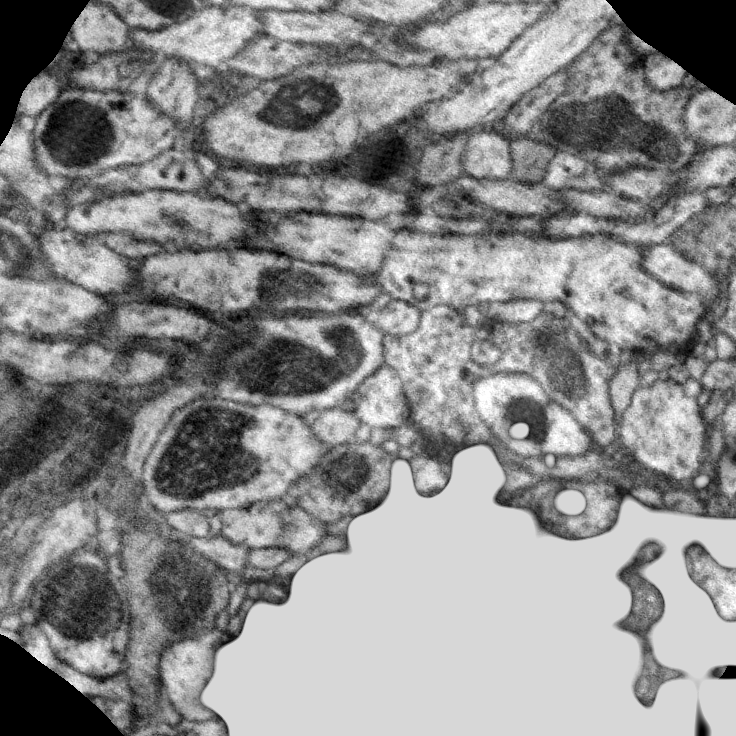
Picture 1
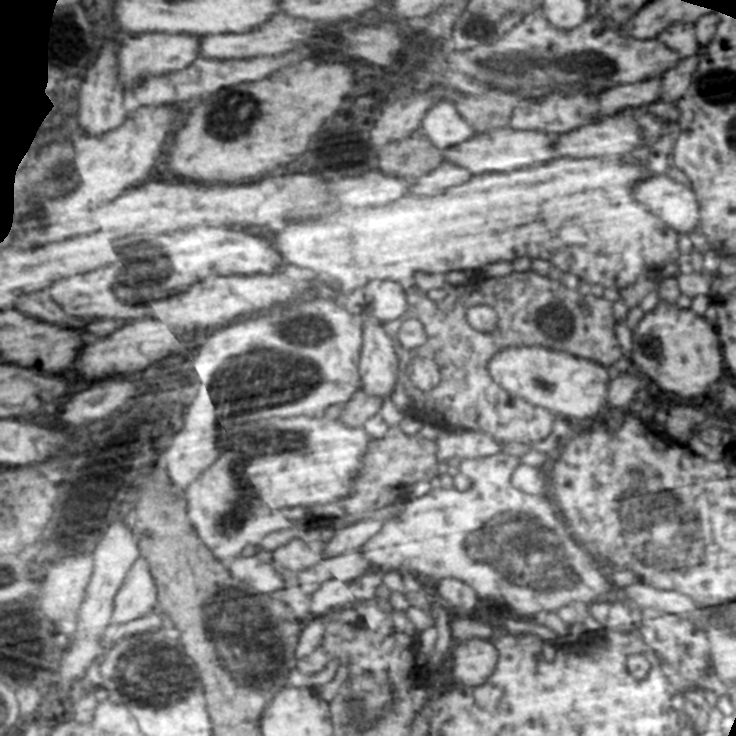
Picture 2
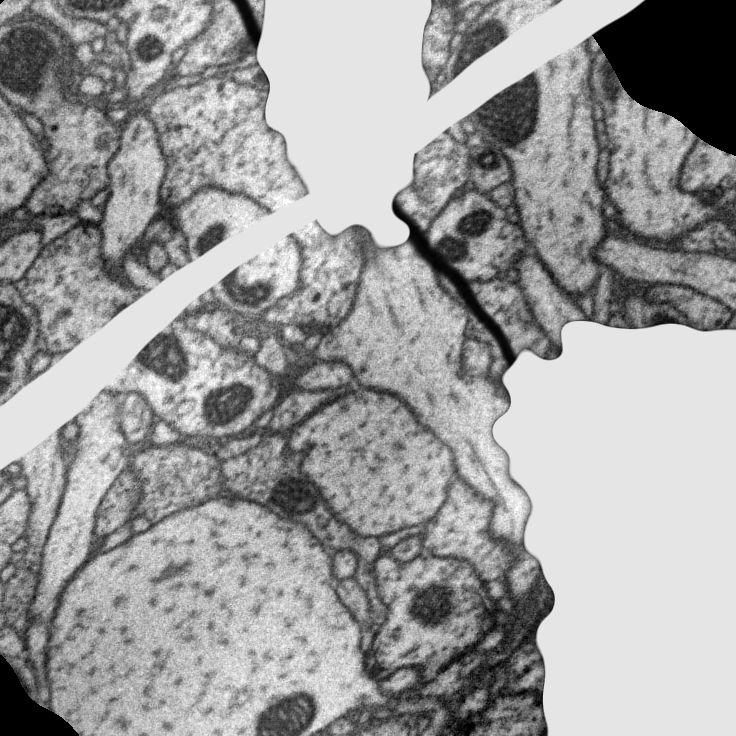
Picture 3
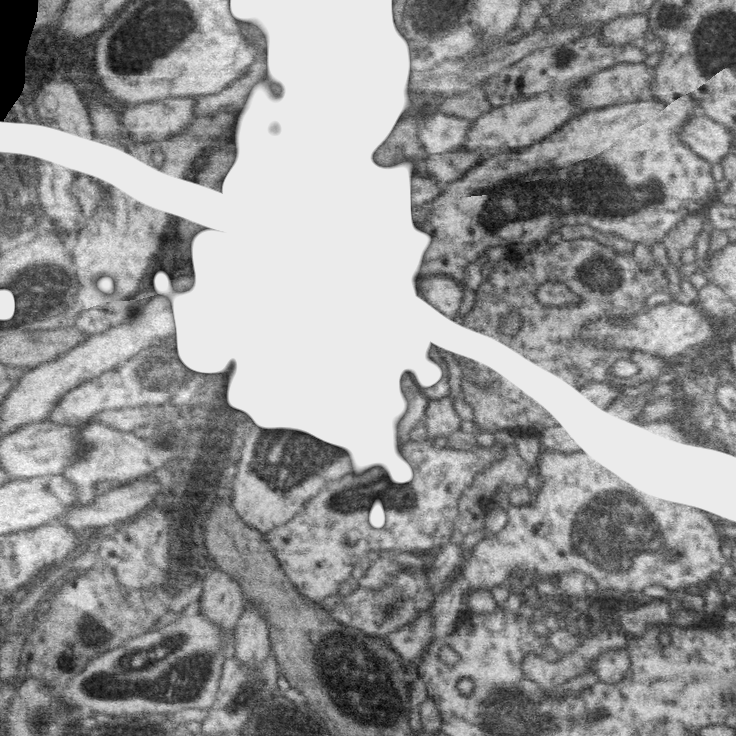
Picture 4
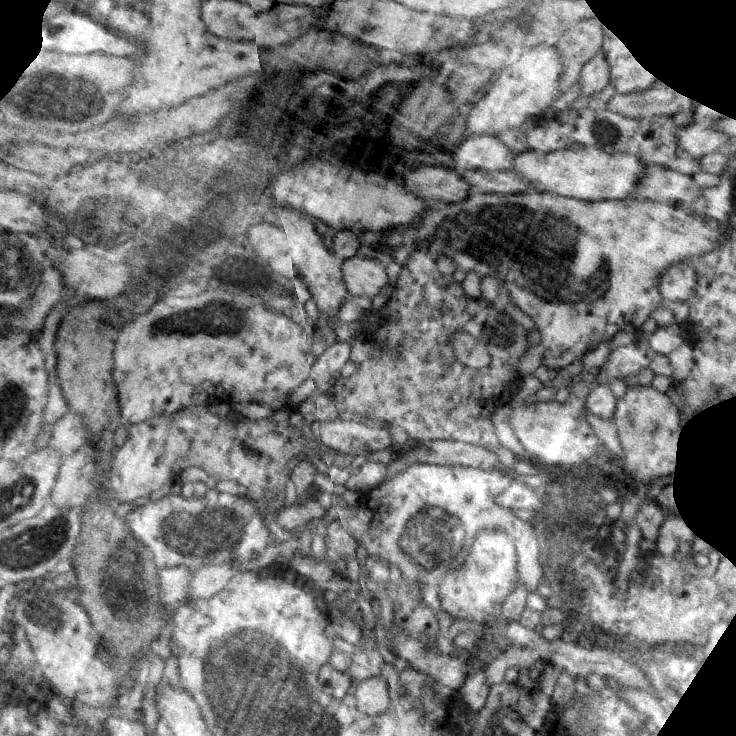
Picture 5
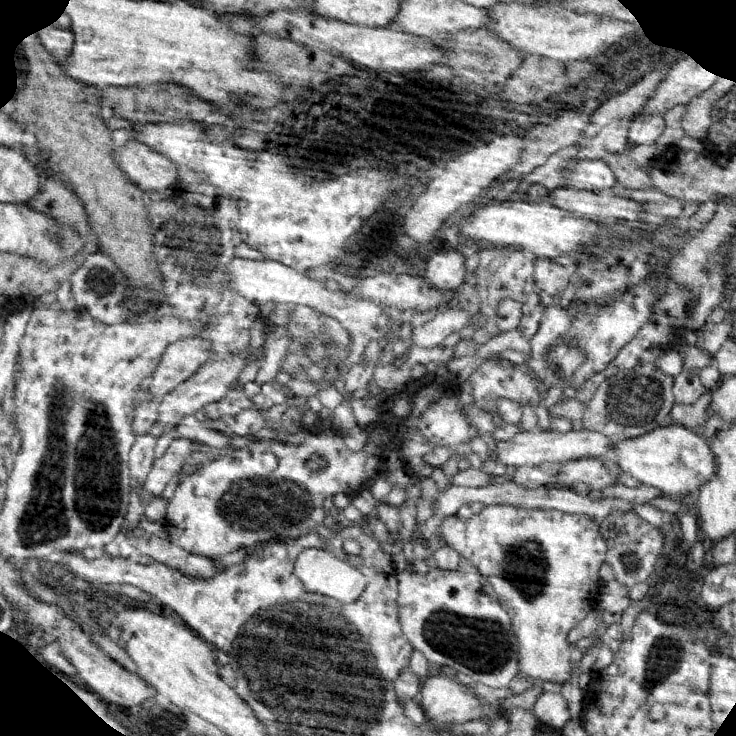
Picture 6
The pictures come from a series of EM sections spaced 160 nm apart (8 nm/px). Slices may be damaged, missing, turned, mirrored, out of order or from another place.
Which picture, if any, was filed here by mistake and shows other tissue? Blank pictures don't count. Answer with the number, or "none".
3

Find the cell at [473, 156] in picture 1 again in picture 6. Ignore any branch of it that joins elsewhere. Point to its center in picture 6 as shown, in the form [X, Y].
[597, 175]

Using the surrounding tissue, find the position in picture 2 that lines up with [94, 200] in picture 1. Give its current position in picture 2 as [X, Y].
[67, 282]

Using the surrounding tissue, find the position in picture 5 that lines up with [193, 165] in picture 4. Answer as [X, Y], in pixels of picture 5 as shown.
[227, 81]

